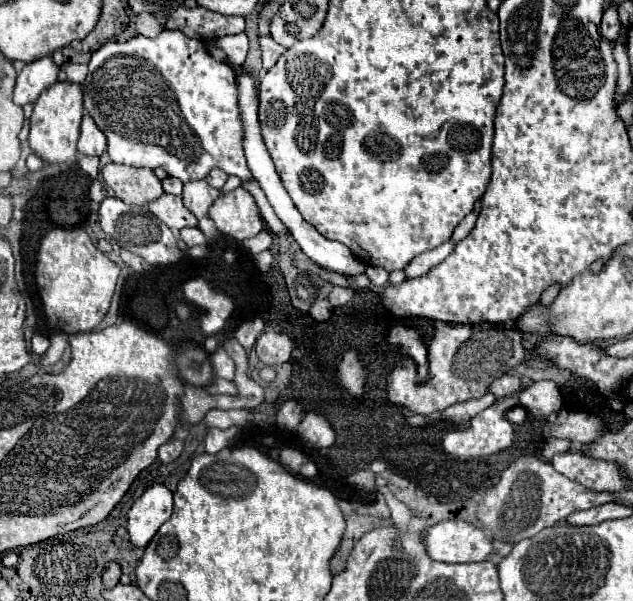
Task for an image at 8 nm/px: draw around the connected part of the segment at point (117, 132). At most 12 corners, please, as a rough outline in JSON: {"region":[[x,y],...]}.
{"region":[[164,30],[106,42],[84,108],[116,164],[252,182],[236,72]]}

